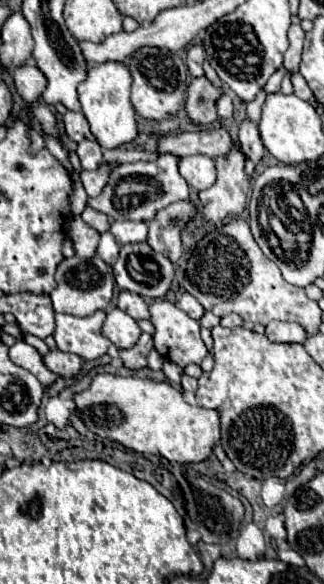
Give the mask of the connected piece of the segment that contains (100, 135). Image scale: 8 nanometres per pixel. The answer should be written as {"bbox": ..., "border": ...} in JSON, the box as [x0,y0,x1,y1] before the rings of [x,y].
{"bbox":[77,61,137,149],"border":[[[105,61],[101,65],[89,67],[89,77],[77,89],[83,115],[89,121],[93,139],[103,149],[117,149],[137,137],[135,109],[131,107],[131,101],[129,101],[129,89],[131,89],[129,69],[117,61]]]}

